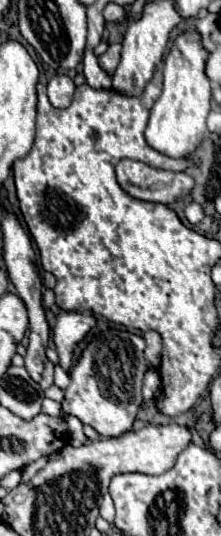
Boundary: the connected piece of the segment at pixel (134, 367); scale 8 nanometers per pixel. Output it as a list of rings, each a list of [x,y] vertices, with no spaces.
[[[125,329],[97,333],[71,369],[71,385],[65,389],[61,403],[63,413],[77,417],[83,425],[91,425],[103,437],[119,437],[129,431],[141,407],[141,383],[149,369],[143,351],[145,339]]]

